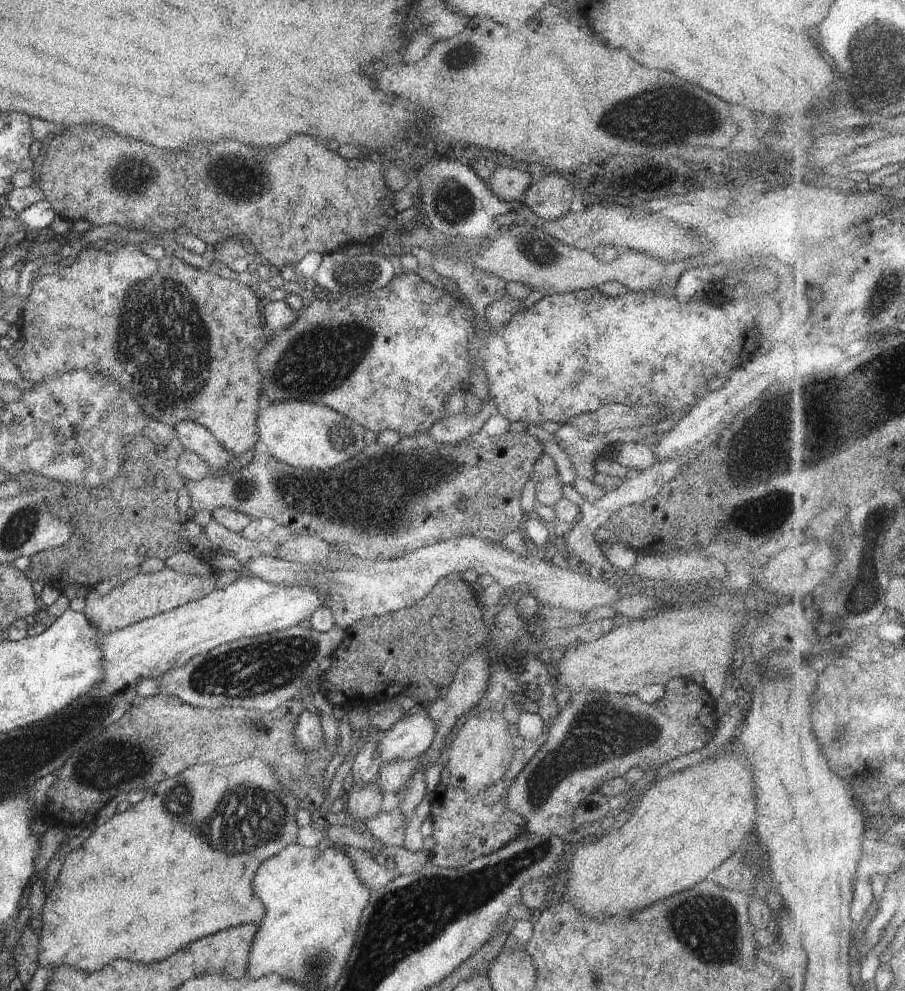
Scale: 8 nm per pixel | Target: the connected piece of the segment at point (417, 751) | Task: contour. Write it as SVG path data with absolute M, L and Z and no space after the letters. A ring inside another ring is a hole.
M411 711L391 730L378 737L382 764L421 756L430 748L436 733L436 726L430 716L418 716L418 713Z

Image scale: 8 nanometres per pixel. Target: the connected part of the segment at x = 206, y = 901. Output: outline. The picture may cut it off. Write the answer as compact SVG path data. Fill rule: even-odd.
M252 757L239 761L234 765L226 765L226 768L212 764L210 762L202 765L192 766L186 772L164 780L162 784L146 790L146 798L142 802L137 802L136 806L120 810L110 818L109 822L105 822L102 826L98 826L94 830L94 838L90 836L82 848L72 850L62 866L62 872L58 876L56 888L48 894L44 910L42 910L42 923L39 933L39 966L50 966L55 969L64 964L82 970L86 973L98 972L104 966L110 964L116 958L126 958L132 962L144 962L150 965L150 962L160 962L164 958L170 958L176 951L186 948L191 942L201 938L206 938L218 931L226 930L230 927L240 924L260 924L265 913L264 904L260 898L256 897L252 888L255 878L254 872L258 870L258 866L276 856L282 850L290 845L296 845L296 836L298 836L299 828L296 822L295 814L300 808L298 798L292 794L292 790L288 790L282 780L274 774L274 768L270 766L270 762ZM204 830L216 830L216 838L210 840L208 834Z

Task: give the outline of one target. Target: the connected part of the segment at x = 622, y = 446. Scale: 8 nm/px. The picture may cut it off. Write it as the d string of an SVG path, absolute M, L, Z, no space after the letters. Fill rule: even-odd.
M637 440L632 443L616 442L606 446L606 452L610 459L622 467L635 469L637 472L645 473L645 469L652 464L660 465L656 460L651 448L643 441Z

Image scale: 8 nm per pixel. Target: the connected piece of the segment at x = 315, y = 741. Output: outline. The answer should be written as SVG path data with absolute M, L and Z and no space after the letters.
M310 706L300 714L298 724L294 728L294 746L302 752L314 752L324 741L320 712Z

